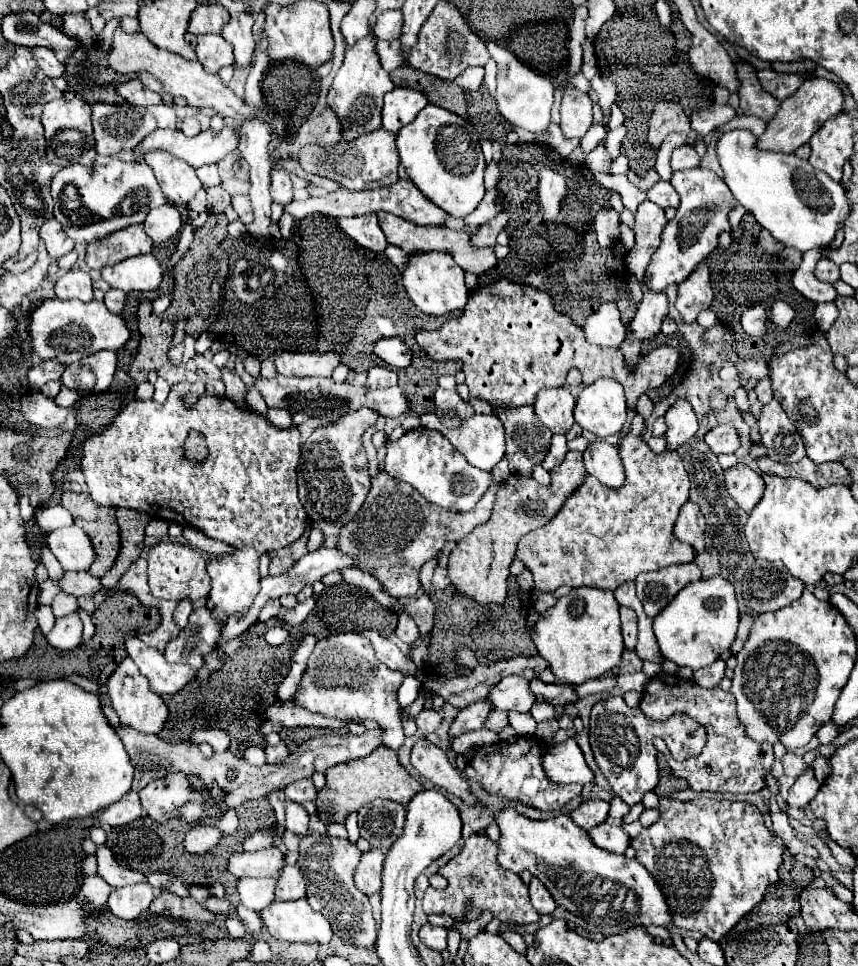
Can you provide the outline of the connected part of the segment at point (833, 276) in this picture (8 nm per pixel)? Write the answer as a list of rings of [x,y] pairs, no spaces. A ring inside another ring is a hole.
[[[821,258],[821,260],[817,262],[813,274],[815,274],[821,282],[829,282],[829,284],[833,284],[833,282],[839,280],[839,266],[833,264],[833,262],[827,260],[827,258]]]

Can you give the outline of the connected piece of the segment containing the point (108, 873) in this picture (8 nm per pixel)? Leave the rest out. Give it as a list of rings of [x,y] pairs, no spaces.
[[[99,846],[97,862],[99,862],[97,874],[113,888],[121,888],[121,886],[135,884],[135,882],[145,882],[145,876],[141,872],[133,872],[133,870],[119,866],[113,852],[107,846]]]

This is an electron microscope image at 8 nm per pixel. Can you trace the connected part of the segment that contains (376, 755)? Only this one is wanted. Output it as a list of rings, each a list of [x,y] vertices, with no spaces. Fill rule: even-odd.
[[[379,746],[365,758],[357,758],[357,760],[343,762],[339,766],[331,766],[325,772],[325,778],[327,778],[327,784],[325,788],[319,790],[319,796],[315,800],[317,816],[325,824],[331,824],[331,822],[343,824],[351,812],[357,812],[361,806],[369,804],[375,798],[385,798],[385,800],[393,800],[399,804],[407,804],[417,792],[423,790],[423,784],[415,780],[413,776],[409,776],[407,770],[399,764],[397,754],[385,746]]]

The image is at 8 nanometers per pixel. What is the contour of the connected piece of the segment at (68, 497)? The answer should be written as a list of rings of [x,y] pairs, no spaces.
[[[65,492],[61,504],[71,512],[75,524],[81,526],[91,538],[97,552],[97,560],[91,564],[89,572],[101,578],[115,564],[115,558],[121,548],[115,508],[95,504],[85,492]]]

